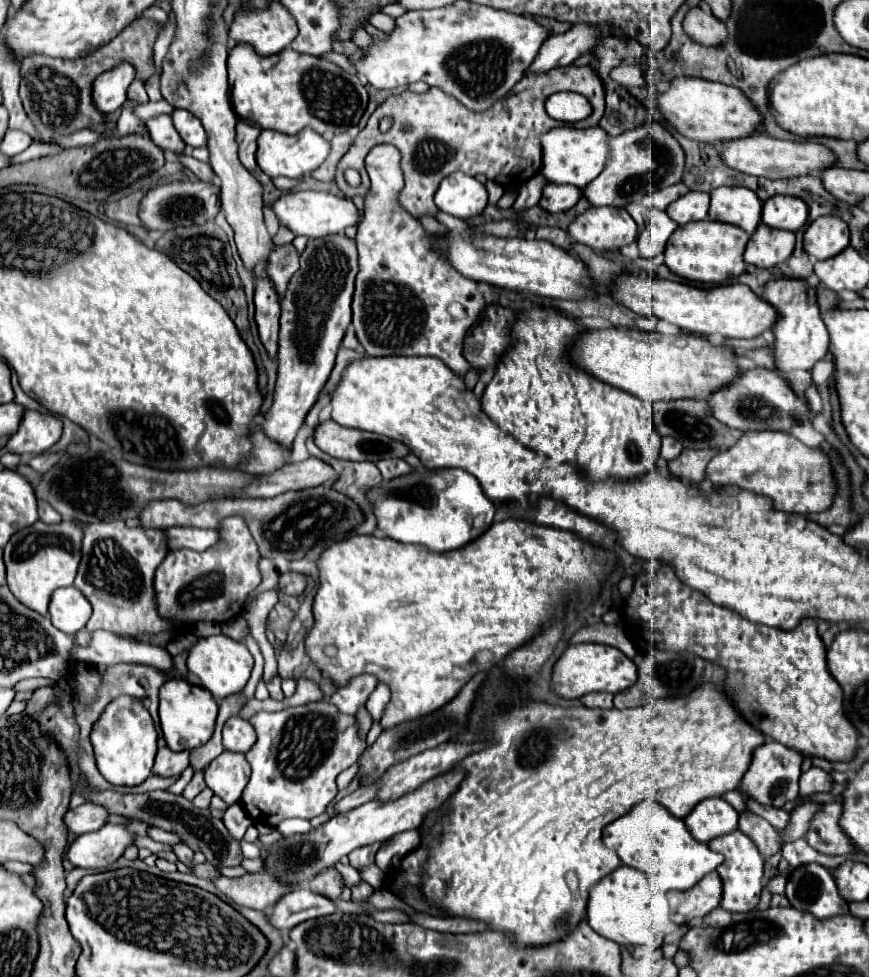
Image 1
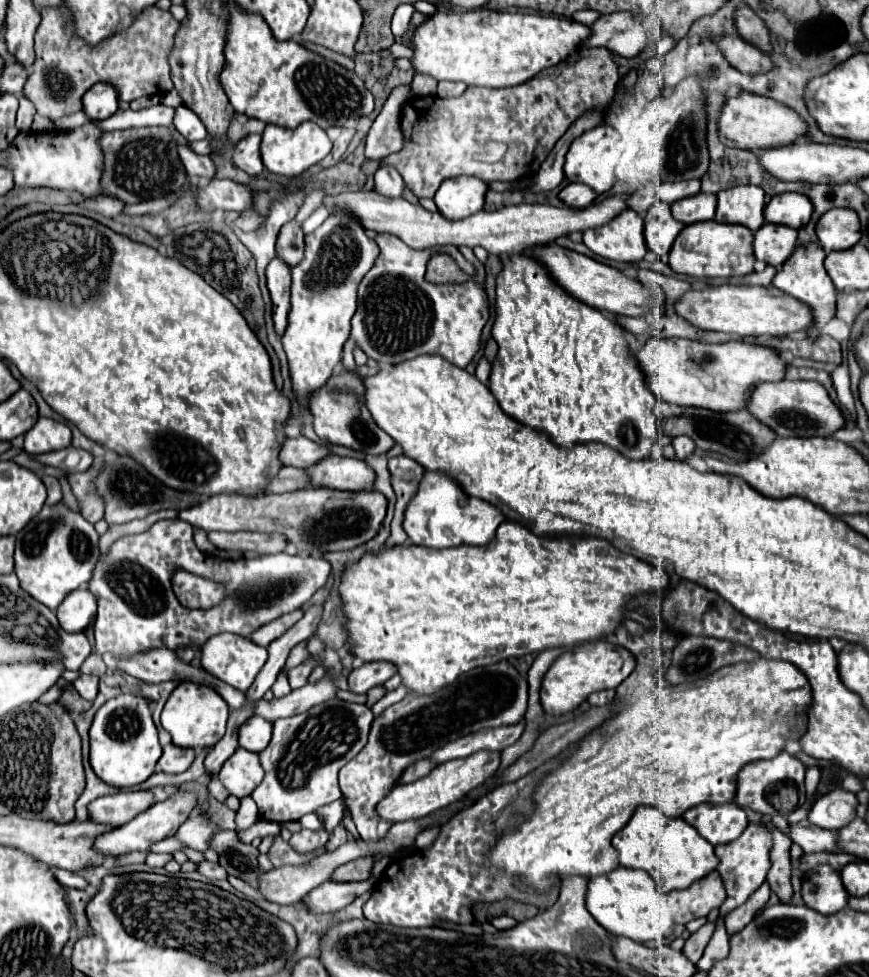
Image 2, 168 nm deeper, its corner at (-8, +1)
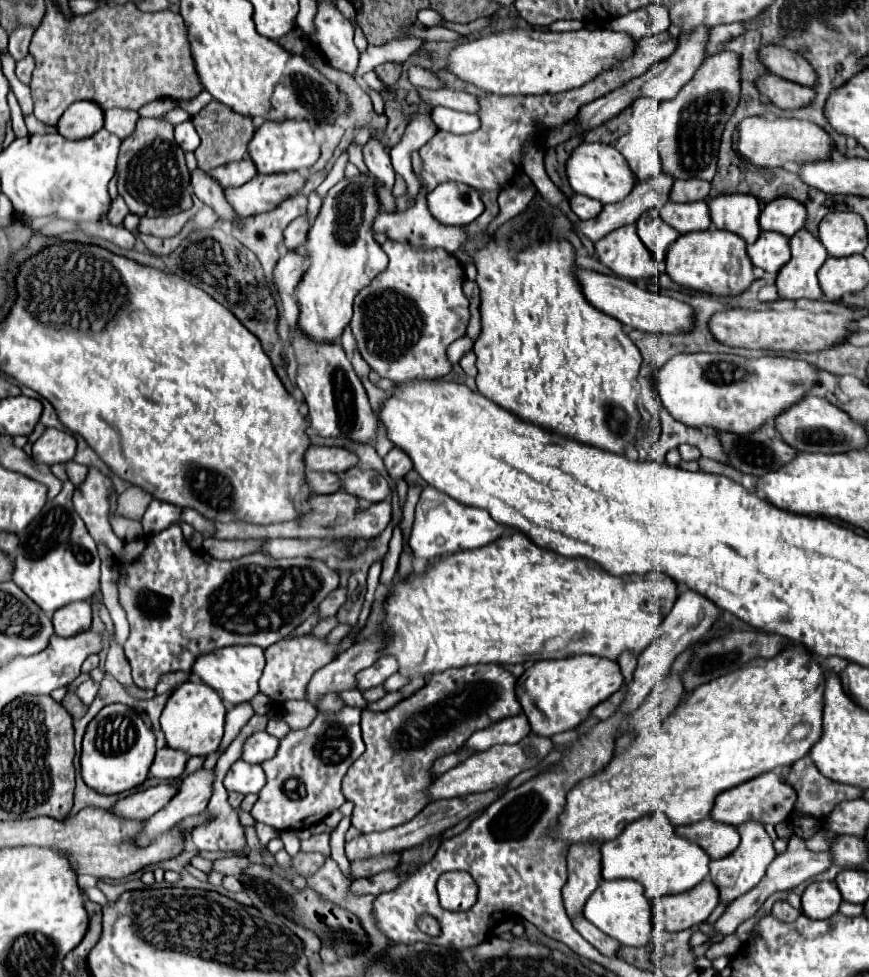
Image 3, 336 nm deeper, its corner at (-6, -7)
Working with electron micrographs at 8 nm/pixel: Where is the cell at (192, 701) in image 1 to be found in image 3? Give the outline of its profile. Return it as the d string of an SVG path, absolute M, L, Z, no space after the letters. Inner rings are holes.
M184 682L168 698L160 716L160 726L170 748L182 750L190 756L208 756L216 752L222 742L224 716L226 716L224 702L210 686Z

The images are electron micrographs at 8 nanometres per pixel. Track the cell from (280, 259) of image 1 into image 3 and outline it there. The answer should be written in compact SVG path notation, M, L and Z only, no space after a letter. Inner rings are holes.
M308 214L298 216L298 218L284 230L284 242L286 242L288 250L294 250L294 248L298 248L300 244L304 244L304 242L306 242L306 236L308 236L308 230L310 230Z

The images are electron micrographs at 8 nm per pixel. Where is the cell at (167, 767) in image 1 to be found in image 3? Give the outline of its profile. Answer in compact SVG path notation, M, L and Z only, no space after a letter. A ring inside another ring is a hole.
M166 746L166 748L162 748L162 750L156 750L154 762L152 762L152 766L150 766L150 774L152 774L154 778L162 778L162 780L178 778L178 776L184 772L186 760L188 760L188 756L186 756L184 752Z

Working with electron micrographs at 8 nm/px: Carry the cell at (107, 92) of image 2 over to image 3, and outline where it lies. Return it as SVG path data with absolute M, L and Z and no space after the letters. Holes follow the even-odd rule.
M74 102L66 108L56 124L56 132L60 132L68 140L82 140L104 126L104 110L94 102Z

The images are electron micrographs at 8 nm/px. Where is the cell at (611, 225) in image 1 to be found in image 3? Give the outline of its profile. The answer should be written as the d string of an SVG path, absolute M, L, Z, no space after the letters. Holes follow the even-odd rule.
M622 226L612 230L604 238L600 238L594 248L598 260L608 266L616 276L642 280L660 274L656 260L638 240L636 226Z

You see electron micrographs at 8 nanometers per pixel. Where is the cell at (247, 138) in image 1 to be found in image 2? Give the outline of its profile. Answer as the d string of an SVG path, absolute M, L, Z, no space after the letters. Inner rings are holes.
M248 134L246 138L242 138L234 148L232 162L250 176L258 176L264 170L260 158L260 134Z

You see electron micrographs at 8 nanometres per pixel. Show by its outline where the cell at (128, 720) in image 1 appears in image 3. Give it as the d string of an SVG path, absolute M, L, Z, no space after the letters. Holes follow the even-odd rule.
M108 704L92 718L86 728L80 752L80 774L86 786L98 794L120 794L140 786L154 758L154 732L146 728L142 718L124 704Z

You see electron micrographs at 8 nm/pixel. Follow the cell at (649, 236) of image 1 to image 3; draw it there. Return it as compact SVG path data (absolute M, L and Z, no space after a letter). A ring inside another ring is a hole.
M648 210L640 216L636 222L638 236L646 244L646 248L652 252L656 262L662 262L666 258L668 246L680 236L674 228L670 228L662 218L658 210Z

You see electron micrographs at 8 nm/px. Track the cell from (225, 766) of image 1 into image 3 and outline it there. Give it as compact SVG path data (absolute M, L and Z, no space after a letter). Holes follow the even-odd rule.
M236 760L224 778L226 790L234 790L240 794L258 794L266 784L266 774L260 764L248 764L244 760Z

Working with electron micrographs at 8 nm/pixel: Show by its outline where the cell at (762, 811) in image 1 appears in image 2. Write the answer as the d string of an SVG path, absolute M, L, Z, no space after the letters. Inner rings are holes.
M802 820L800 824L790 824L790 838L804 852L814 852L814 850L838 852L838 848L834 846L834 834L836 832L818 830L816 826L810 826L808 820Z

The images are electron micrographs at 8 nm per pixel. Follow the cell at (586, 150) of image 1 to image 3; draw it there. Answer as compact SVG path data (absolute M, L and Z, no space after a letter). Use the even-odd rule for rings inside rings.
M600 142L580 144L574 150L574 154L570 156L566 168L568 168L568 180L570 180L572 190L576 194L584 194L588 198L600 200L602 204L620 202L622 198L626 198L632 192L632 188L636 184L626 158L610 144L600 144Z

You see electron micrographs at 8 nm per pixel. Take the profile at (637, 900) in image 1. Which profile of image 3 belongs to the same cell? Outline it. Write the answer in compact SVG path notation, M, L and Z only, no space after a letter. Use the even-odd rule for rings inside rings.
M602 880L586 900L584 916L610 938L626 946L646 946L652 932L652 904L644 898L644 888L632 880Z

